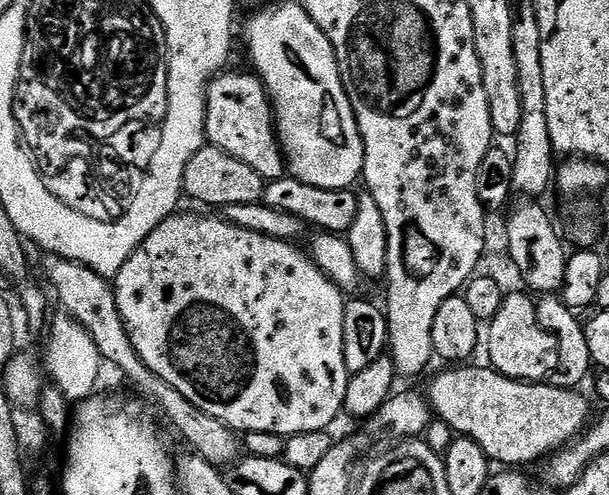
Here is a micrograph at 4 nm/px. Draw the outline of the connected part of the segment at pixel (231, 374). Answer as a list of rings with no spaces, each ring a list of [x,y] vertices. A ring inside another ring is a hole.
[[[180,211],[180,212],[177,212],[177,213],[176,213],[176,214],[175,214],[175,215],[173,215],[173,216],[171,216],[171,217],[165,217],[165,219],[164,219],[164,221],[163,221],[163,223],[162,223],[162,224],[160,224],[160,226],[158,226],[158,228],[157,228],[157,229],[155,229],[155,230],[154,230],[154,231],[153,231],[153,233],[152,233],[152,234],[150,234],[150,235],[149,235],[149,236],[148,236],[148,238],[147,238],[147,239],[145,239],[145,240],[144,240],[144,242],[142,242],[142,243],[141,243],[141,245],[139,245],[139,246],[138,246],[138,247],[137,247],[137,249],[135,249],[135,251],[133,251],[133,253],[132,253],[132,254],[131,254],[131,255],[130,255],[130,259],[129,259],[129,260],[128,260],[128,262],[126,262],[126,263],[125,263],[125,264],[124,264],[124,266],[123,266],[123,267],[122,267],[122,271],[121,271],[121,272],[120,272],[120,273],[119,273],[119,274],[118,274],[118,276],[116,276],[116,277],[115,277],[115,279],[114,279],[114,288],[115,288],[115,290],[116,290],[116,302],[117,302],[117,303],[118,303],[118,311],[119,311],[119,312],[120,312],[120,318],[121,318],[121,319],[122,319],[122,323],[123,323],[123,324],[124,324],[124,326],[125,326],[125,327],[126,327],[126,331],[127,331],[127,332],[128,332],[128,334],[129,334],[129,335],[130,335],[130,343],[134,343],[134,351],[135,351],[135,352],[136,352],[136,353],[137,353],[137,354],[138,354],[138,356],[139,356],[139,357],[140,357],[140,358],[141,358],[141,359],[142,359],[142,363],[146,363],[146,367],[150,367],[150,371],[154,371],[154,375],[158,375],[158,376],[159,376],[159,377],[161,377],[161,378],[162,378],[162,379],[166,379],[166,383],[170,383],[170,387],[174,387],[174,388],[175,388],[175,389],[177,389],[177,390],[178,390],[178,391],[182,391],[182,395],[186,395],[186,399],[190,399],[190,403],[194,403],[194,407],[202,407],[202,411],[206,411],[206,415],[214,415],[214,419],[218,419],[218,420],[219,420],[219,421],[220,421],[220,422],[221,422],[221,423],[222,423],[222,424],[223,424],[223,425],[226,425],[226,426],[228,426],[228,428],[229,428],[229,429],[231,429],[231,430],[233,430],[233,431],[235,431],[235,432],[236,432],[236,433],[237,433],[237,434],[240,434],[240,435],[247,435],[247,434],[249,434],[249,433],[257,433],[257,432],[258,432],[258,431],[270,431],[270,432],[271,432],[271,433],[276,433],[276,434],[277,434],[277,435],[279,435],[279,436],[280,436],[280,437],[283,437],[283,438],[285,438],[285,439],[287,439],[287,438],[290,438],[290,437],[292,437],[292,436],[294,436],[294,434],[296,434],[296,433],[309,433],[309,432],[310,432],[310,431],[318,431],[318,430],[319,430],[319,429],[322,429],[322,430],[327,430],[327,429],[328,429],[328,428],[329,428],[329,426],[328,426],[328,424],[330,424],[330,423],[331,423],[331,421],[332,421],[332,420],[334,420],[334,419],[335,419],[335,417],[336,417],[336,416],[338,416],[338,415],[339,415],[339,416],[341,416],[341,413],[342,413],[342,410],[343,410],[343,407],[344,407],[344,400],[345,400],[345,399],[346,399],[346,387],[347,387],[347,386],[348,386],[348,379],[349,379],[349,376],[350,376],[350,374],[349,374],[349,372],[348,372],[348,368],[347,368],[347,367],[346,367],[346,359],[345,359],[345,358],[344,358],[344,356],[343,356],[343,355],[342,355],[342,323],[343,323],[343,322],[344,322],[344,307],[345,307],[345,304],[346,304],[346,297],[343,297],[343,295],[342,295],[342,294],[340,294],[340,293],[343,293],[343,292],[342,292],[342,289],[341,289],[341,286],[339,286],[339,285],[336,285],[336,284],[335,284],[335,283],[333,283],[333,281],[332,281],[332,278],[331,278],[331,277],[327,277],[327,276],[326,276],[326,274],[324,274],[324,271],[323,271],[323,268],[321,268],[321,266],[320,266],[320,265],[319,265],[319,264],[317,264],[317,265],[315,265],[315,263],[314,263],[314,262],[312,262],[312,261],[311,261],[311,259],[310,259],[310,258],[308,258],[308,257],[307,257],[307,255],[306,255],[306,254],[304,254],[304,253],[303,253],[303,251],[302,251],[302,250],[300,250],[300,249],[296,249],[296,248],[300,248],[300,247],[297,247],[297,246],[296,246],[296,245],[295,245],[295,244],[293,244],[293,242],[290,242],[290,241],[279,241],[279,240],[278,240],[278,239],[270,239],[270,238],[269,238],[269,237],[267,237],[267,236],[266,236],[266,235],[258,235],[258,234],[257,234],[257,233],[255,233],[255,232],[254,232],[254,231],[246,231],[246,230],[245,230],[245,229],[243,229],[243,228],[242,228],[242,227],[238,227],[238,226],[237,226],[237,225],[232,225],[232,224],[230,224],[230,222],[229,222],[229,221],[225,221],[225,220],[224,220],[224,218],[223,218],[223,216],[220,216],[220,215],[216,215],[216,217],[203,217],[203,215],[202,215],[202,214],[200,214],[200,213],[183,213],[183,211]]]

